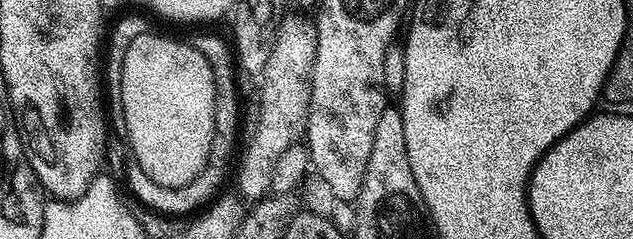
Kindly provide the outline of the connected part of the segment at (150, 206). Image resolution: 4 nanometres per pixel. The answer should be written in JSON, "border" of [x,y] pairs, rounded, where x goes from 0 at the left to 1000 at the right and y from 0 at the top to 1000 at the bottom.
{"border":[[[314,146],[305,163],[305,188],[330,255],[336,339],[340,343],[340,569],[333,582],[333,619],[327,644],[327,686],[299,757],[284,782],[248,774],[223,707],[223,690],[210,657],[202,661],[194,715],[201,728],[201,782],[226,845],[224,862],[234,883],[250,883],[265,908],[295,900],[300,883],[313,887],[325,870],[348,812],[346,778],[359,749],[359,678],[365,665],[365,628],[371,615],[371,561],[378,548],[378,364],[371,351],[374,301],[374,234],[367,184],[359,180],[346,146]]]}

